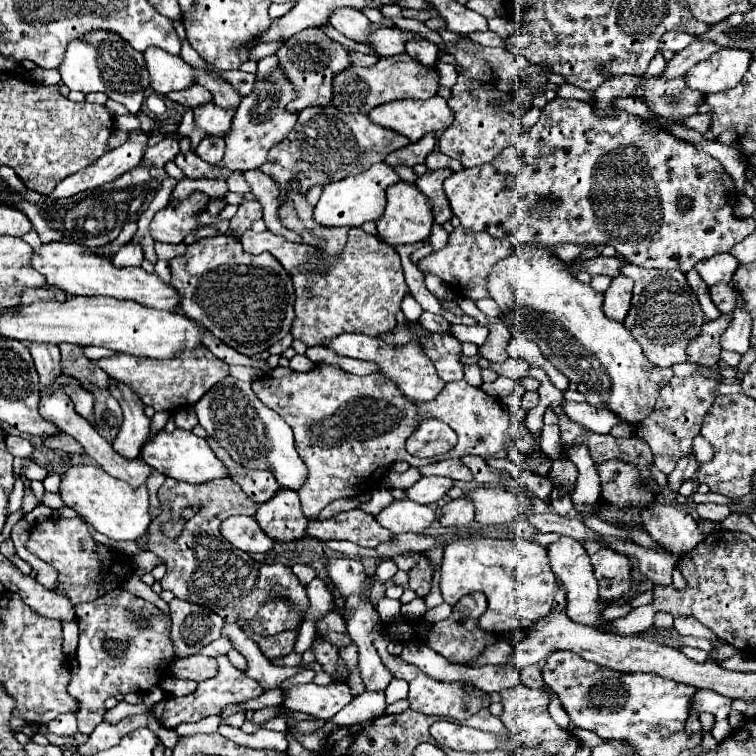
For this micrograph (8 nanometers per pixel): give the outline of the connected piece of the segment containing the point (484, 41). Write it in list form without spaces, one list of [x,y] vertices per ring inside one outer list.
[[[490,30],[482,32],[482,34],[468,34],[466,38],[470,38],[470,42],[478,42],[482,46],[504,46],[504,40]]]

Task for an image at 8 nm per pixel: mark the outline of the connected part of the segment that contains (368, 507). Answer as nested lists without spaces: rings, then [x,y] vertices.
[[[378,488],[378,490],[374,490],[372,500],[366,502],[366,504],[360,504],[360,508],[362,508],[364,512],[368,512],[368,514],[378,514],[378,512],[380,512],[382,508],[386,508],[392,500],[394,500],[394,498],[390,496],[390,492],[386,492],[384,488]]]

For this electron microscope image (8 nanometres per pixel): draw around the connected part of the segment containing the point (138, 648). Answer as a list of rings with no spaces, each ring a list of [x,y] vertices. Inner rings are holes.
[[[112,590],[94,602],[76,606],[80,626],[78,662],[80,668],[68,684],[70,696],[78,702],[78,732],[90,734],[104,718],[104,700],[108,696],[128,692],[148,692],[150,686],[160,684],[170,676],[168,668],[176,660],[168,616],[154,604],[132,596],[126,590]]]

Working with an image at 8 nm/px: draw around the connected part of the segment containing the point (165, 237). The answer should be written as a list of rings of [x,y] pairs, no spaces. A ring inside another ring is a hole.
[[[192,192],[186,200],[170,200],[166,208],[158,210],[152,218],[149,227],[153,239],[159,239],[159,242],[168,244],[180,244],[188,234],[192,234],[198,228],[198,214],[208,208],[210,198],[202,192]]]

